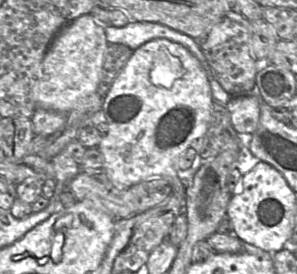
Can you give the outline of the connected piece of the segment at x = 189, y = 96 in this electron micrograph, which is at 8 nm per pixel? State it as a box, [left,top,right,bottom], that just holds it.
[97,38,213,189]

